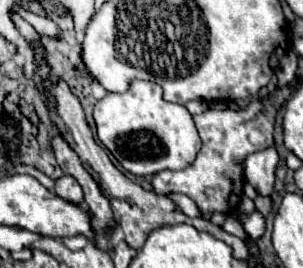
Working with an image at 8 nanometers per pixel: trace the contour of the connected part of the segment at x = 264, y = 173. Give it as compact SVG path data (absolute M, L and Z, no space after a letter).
M268 146L264 150L258 150L250 154L244 162L244 178L250 182L258 194L272 194L274 188L274 172L278 166L278 150L276 146Z

